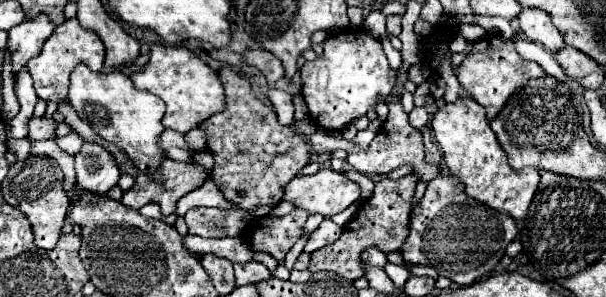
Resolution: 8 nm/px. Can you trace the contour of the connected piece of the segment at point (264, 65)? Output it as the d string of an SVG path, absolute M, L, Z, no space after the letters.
M251 48L245 52L245 60L249 66L255 66L259 68L267 82L273 86L279 78L283 78L283 64L279 58L275 58L271 52L263 50L263 48Z

